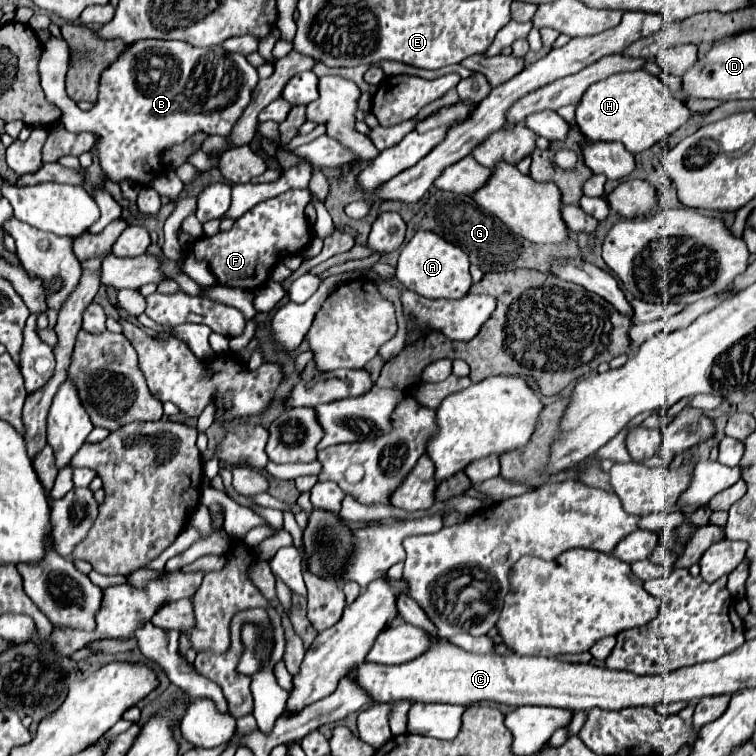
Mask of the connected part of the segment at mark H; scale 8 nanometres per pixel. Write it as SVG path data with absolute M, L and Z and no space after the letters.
M646 70L618 72L590 86L576 106L576 124L586 138L594 142L622 142L632 154L650 148L662 138L670 136L690 120L686 104L672 98L670 90Z

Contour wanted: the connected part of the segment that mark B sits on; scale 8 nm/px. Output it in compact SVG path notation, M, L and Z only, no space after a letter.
M52 36L44 44L44 52L38 62L42 90L46 98L62 110L62 124L68 132L78 134L90 130L100 136L96 144L100 166L114 182L134 180L138 184L150 184L164 170L160 164L160 152L174 144L182 144L198 130L206 134L228 136L236 120L242 116L242 110L250 104L252 90L258 84L256 68L248 64L242 54L226 52L222 46L194 48L188 42L178 40L140 40L128 46L128 50L101 74L98 104L90 112L84 112L64 92L64 78L70 66L70 58L70 46L64 38Z

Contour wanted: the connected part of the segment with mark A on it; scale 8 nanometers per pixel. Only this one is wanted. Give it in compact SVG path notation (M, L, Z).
M418 230L414 234L414 238L402 248L402 252L398 256L398 266L396 266L396 278L406 290L412 290L412 292L432 298L432 300L464 298L472 286L468 256L458 246L454 246L454 244L446 242L444 238L440 238L438 234L426 232L426 230Z

